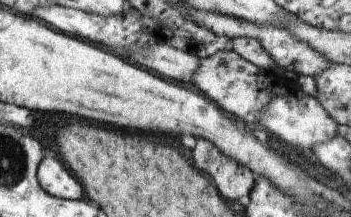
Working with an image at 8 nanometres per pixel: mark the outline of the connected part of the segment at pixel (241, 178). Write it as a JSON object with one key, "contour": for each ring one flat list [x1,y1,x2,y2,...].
{"contour":[[204,139,196,141,196,147,192,151,192,163,206,171,214,179,214,183,218,183,220,193,228,199,249,196,255,185,254,174,231,158,226,159,226,156]]}

